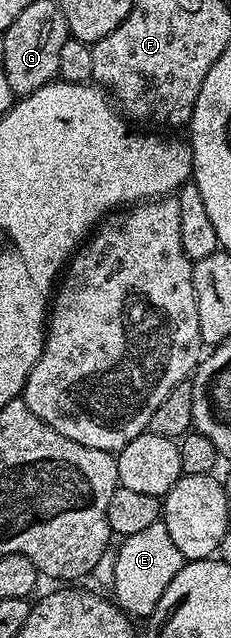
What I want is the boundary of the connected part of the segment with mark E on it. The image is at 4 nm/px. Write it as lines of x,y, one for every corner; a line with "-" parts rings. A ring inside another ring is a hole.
161,520
152,522
145,530
125,537
116,548
115,586
113,599
119,608
131,618
149,618
156,610
160,598
164,598
164,590
168,590
168,582
176,578
183,566
180,550
176,550
176,542
172,542
168,534
168,526

